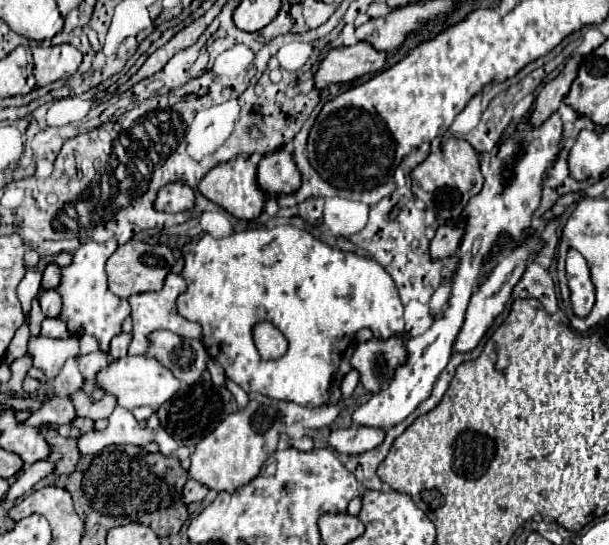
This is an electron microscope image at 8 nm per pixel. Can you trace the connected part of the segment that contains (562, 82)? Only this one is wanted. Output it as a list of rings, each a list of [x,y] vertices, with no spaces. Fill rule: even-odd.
[[[572,57],[566,63],[566,67],[560,71],[560,75],[544,85],[544,89],[540,91],[540,95],[536,99],[536,107],[534,107],[534,111],[532,111],[532,115],[528,119],[528,123],[532,127],[542,125],[552,113],[558,111],[558,105],[562,103],[562,99],[566,97],[572,81],[576,79],[578,63],[580,63],[580,57]]]

